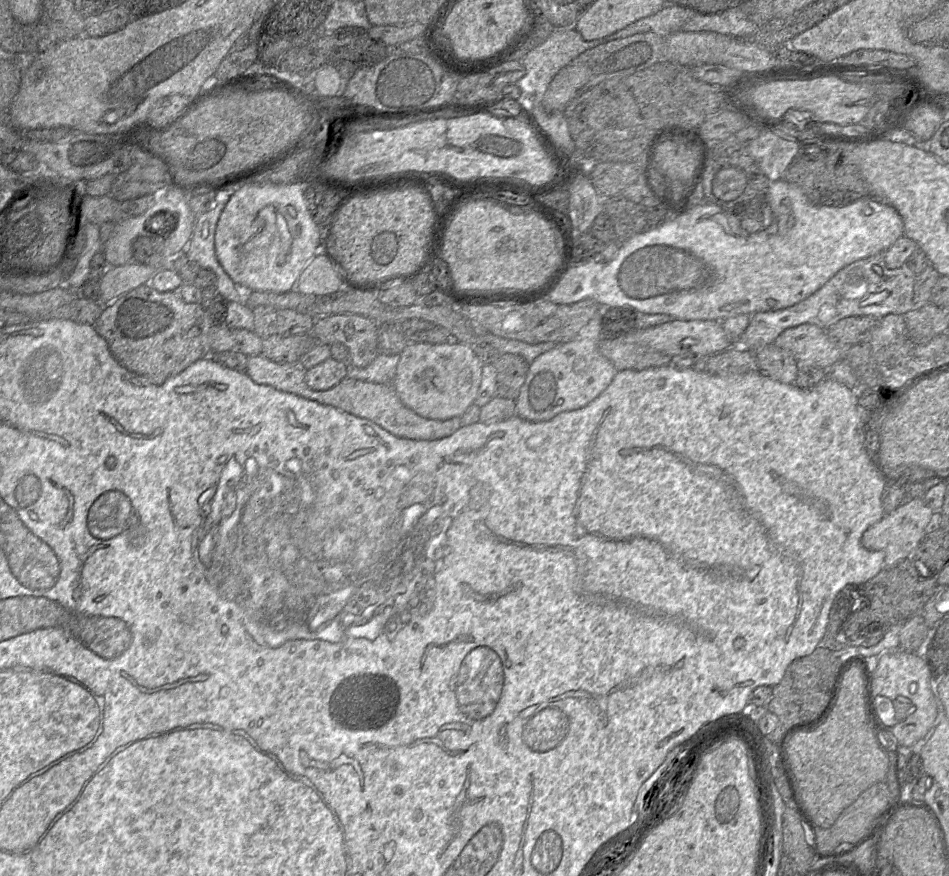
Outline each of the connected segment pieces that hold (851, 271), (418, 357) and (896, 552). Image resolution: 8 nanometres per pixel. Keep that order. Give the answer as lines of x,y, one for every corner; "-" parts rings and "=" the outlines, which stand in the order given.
878,253
867,258
857,260
839,270
820,289
804,300
787,308
753,313
750,318
750,323
743,335
740,337
738,343
732,345
731,347
755,352
762,347
773,343
775,339
786,329
805,323
814,324
827,330
831,325
836,324
839,320
849,316
867,315
875,318
883,318
888,314
904,315
915,308
913,289
916,276
917,275
913,275
905,268
888,268
884,261
884,253
=
456,340
444,343
410,342
400,353
392,386
402,403
422,417
446,420
461,416
474,403
483,363
471,345
=
923,497
904,500
895,510
871,525
862,535
861,544
867,550
884,552
884,568
891,568
912,555
925,536
925,528
929,523
933,510
926,505

